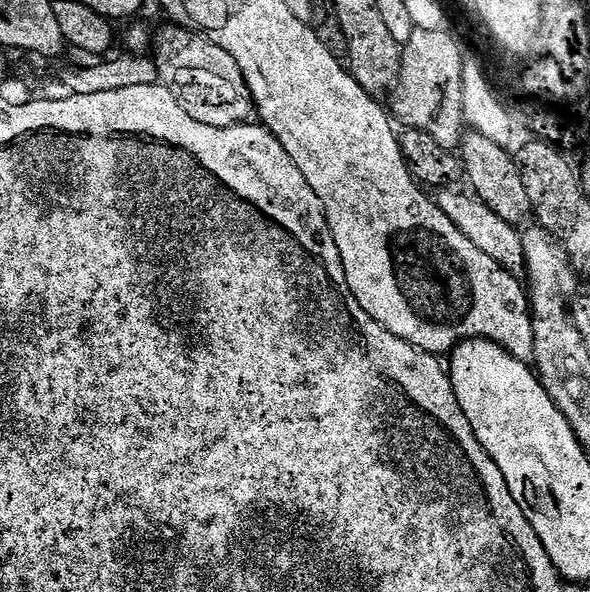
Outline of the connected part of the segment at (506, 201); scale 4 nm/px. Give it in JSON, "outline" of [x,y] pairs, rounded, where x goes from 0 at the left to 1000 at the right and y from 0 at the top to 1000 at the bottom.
{"outline":[[[795,220],[781,231],[778,269],[786,302],[790,306],[795,302],[797,314],[793,313],[793,316],[798,319],[800,329],[822,343],[832,355],[839,355],[839,361],[846,361],[846,368],[853,368],[853,375],[876,382],[881,380],[881,372],[888,368],[890,358],[893,365],[897,336],[893,334],[893,314],[886,314],[886,301],[881,287],[876,284],[875,269],[863,255],[864,252],[858,245],[832,240],[832,233],[819,233],[819,226]]]}

